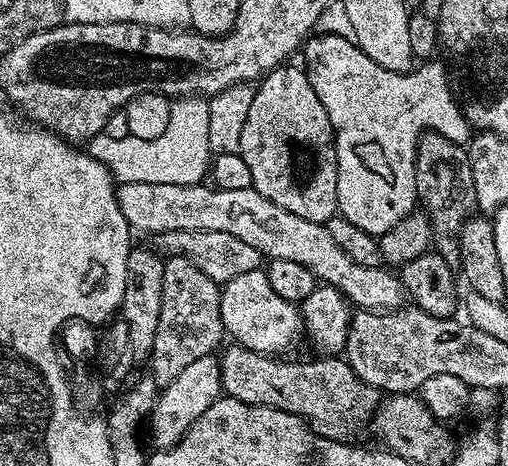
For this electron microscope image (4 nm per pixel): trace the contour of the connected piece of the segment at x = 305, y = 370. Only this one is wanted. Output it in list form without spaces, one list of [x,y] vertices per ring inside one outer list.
[[[230,345],[224,351],[220,355],[222,390],[229,398],[292,413],[304,419],[320,437],[328,437],[337,443],[357,440],[357,435],[371,426],[380,392],[360,381],[345,358],[314,357],[318,359],[311,363],[277,363],[277,358],[247,347]]]

